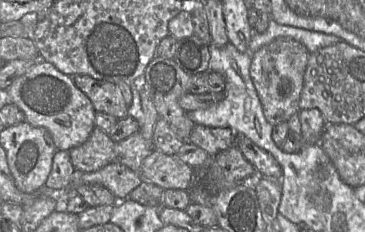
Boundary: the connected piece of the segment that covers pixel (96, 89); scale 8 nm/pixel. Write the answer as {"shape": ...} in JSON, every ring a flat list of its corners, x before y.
{"shape":[[76,75,74,84,92,102,97,112,103,112,118,120,128,116,128,108,116,84,94,79,88,75]]}

